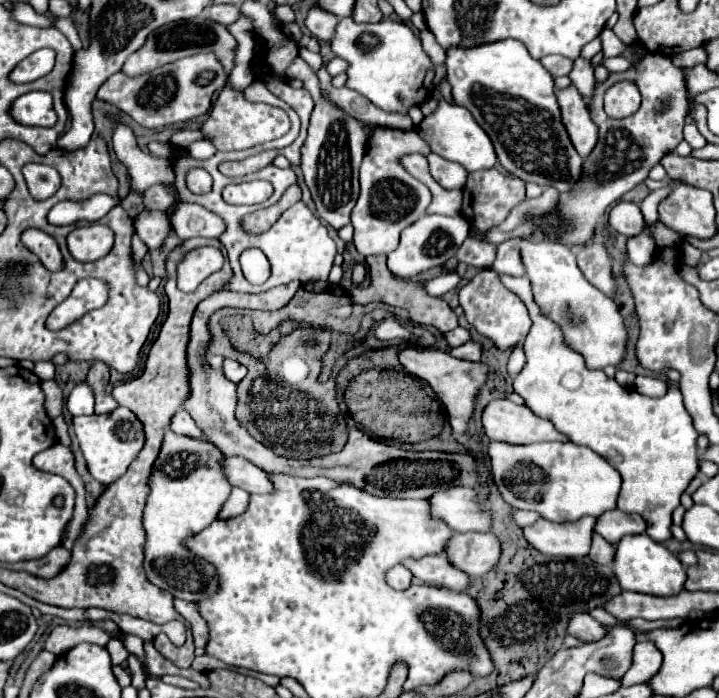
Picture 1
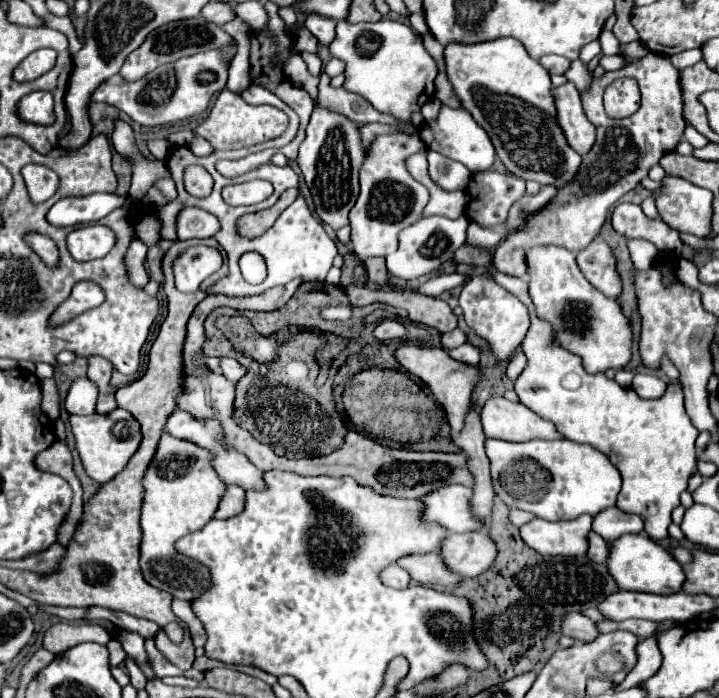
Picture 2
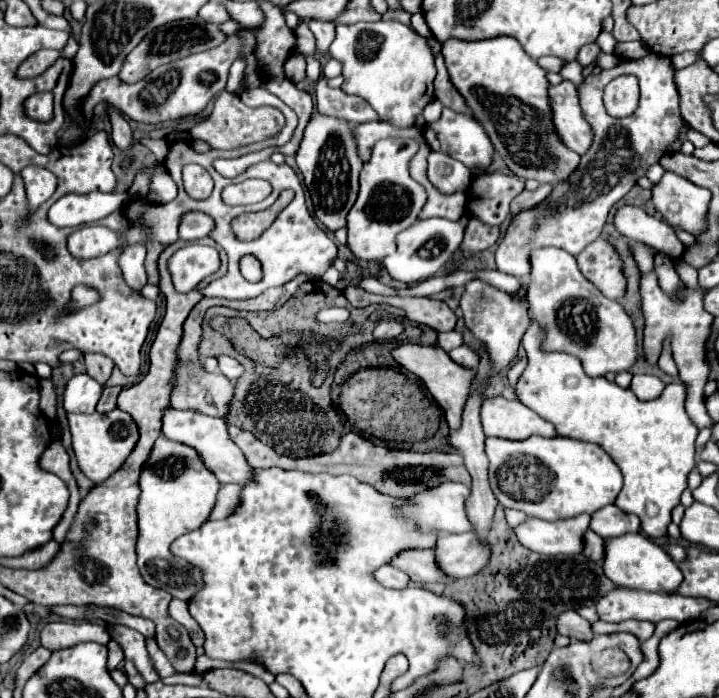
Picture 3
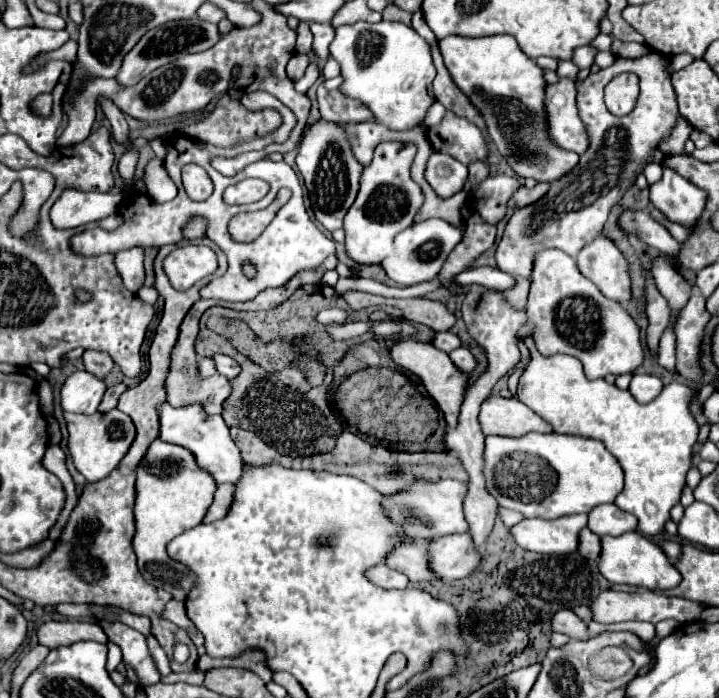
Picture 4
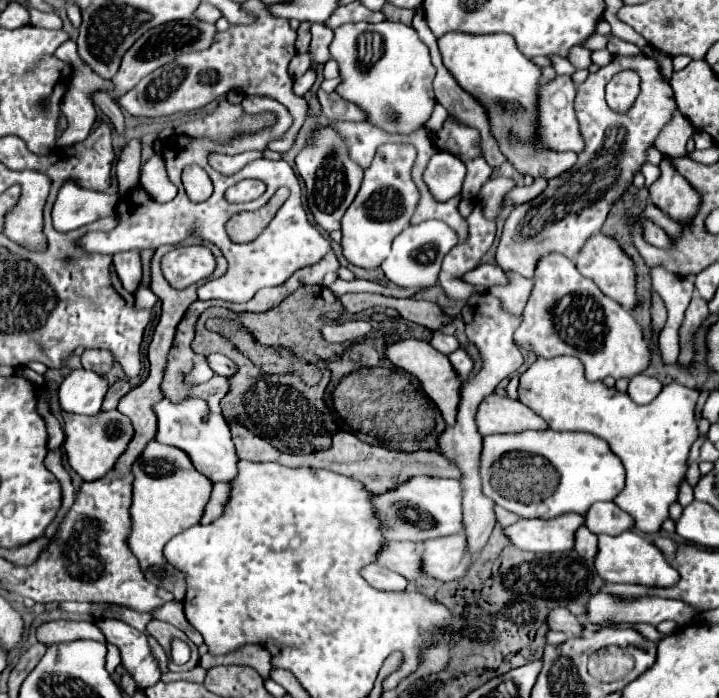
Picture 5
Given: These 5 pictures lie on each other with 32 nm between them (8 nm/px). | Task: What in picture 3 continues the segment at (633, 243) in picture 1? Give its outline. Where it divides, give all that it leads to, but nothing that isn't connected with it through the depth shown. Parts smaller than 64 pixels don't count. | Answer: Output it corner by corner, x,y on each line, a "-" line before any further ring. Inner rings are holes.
632,244
632,250
634,250
634,258
638,262
638,268
642,272
650,272
652,270
652,260
654,260
652,248
648,248
644,244

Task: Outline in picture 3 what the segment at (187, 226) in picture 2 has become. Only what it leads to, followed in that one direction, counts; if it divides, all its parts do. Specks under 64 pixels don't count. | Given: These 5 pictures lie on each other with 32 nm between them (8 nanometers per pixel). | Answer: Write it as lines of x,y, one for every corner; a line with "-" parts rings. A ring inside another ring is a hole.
190,212
184,216
180,224
180,238
182,240
198,240
208,236
212,230
212,218
204,216
202,212

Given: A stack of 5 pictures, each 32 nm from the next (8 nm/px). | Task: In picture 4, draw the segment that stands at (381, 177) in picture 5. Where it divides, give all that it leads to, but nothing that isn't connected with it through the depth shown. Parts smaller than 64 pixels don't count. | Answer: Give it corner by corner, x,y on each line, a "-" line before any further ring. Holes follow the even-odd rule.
384,142
376,146
372,164
364,168
360,192
344,216
344,248
356,264
380,264
390,254
394,236
412,224
412,218
420,208
420,200
424,200
420,186
410,178
414,156
416,146
410,142

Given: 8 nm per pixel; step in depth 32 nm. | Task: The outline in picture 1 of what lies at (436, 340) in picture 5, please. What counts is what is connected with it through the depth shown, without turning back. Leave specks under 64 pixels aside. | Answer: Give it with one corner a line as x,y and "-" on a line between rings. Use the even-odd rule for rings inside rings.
458,326
458,328
454,328
452,332
446,332
446,334
444,334
444,340
446,340
446,344
448,344
450,348
456,348
456,346
466,344
466,342
470,340
470,332

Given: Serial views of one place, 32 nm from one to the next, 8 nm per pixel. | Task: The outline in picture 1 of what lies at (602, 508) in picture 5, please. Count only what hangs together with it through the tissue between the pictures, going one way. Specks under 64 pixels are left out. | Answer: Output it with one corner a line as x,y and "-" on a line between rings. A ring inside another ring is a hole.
618,508
600,514
594,524
594,532
598,532
610,544
616,544
626,534
642,534
644,530
646,530
646,524
642,516
626,514

